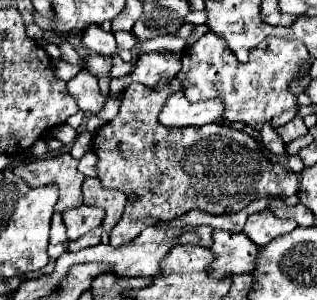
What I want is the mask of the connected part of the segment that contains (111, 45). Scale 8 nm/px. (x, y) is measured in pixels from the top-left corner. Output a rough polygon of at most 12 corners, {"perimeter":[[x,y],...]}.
{"perimeter":[[87,26],[79,40],[95,54],[117,52],[113,32]]}

